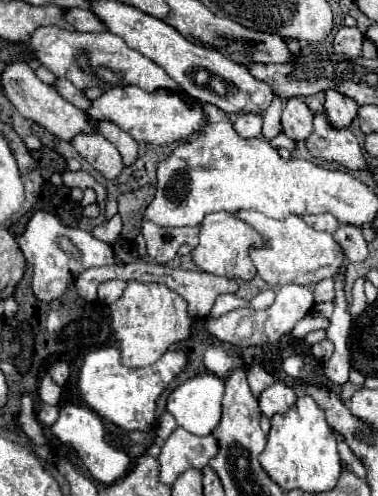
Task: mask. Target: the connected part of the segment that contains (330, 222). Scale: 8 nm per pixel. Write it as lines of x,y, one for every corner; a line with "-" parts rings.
325,213
325,215
305,215
303,221
307,225
311,225
313,229
325,231
325,233
335,233
337,227
339,227
339,221
331,213

